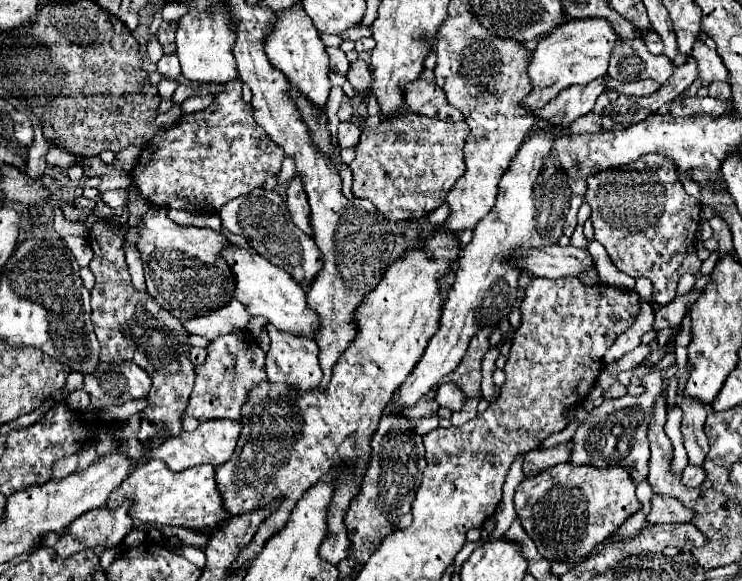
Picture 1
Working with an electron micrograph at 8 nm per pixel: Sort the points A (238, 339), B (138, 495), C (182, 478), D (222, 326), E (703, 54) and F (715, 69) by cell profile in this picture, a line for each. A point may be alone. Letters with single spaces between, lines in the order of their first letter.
A
B C
D
E F

